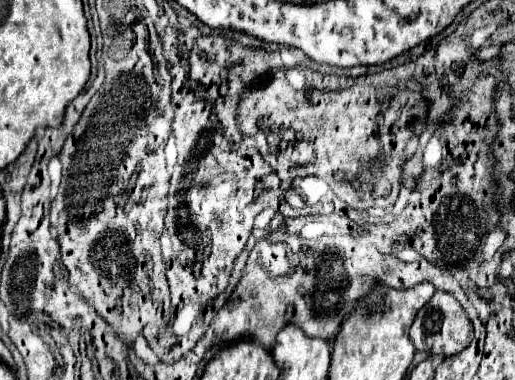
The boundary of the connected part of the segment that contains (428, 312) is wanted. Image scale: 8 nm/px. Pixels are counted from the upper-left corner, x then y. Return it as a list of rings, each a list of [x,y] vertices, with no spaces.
[[[436,290],[430,302],[416,314],[412,328],[410,328],[410,340],[418,352],[428,352],[430,356],[454,356],[462,352],[474,338],[472,322],[468,320],[466,312],[458,304],[458,300],[442,290]]]

